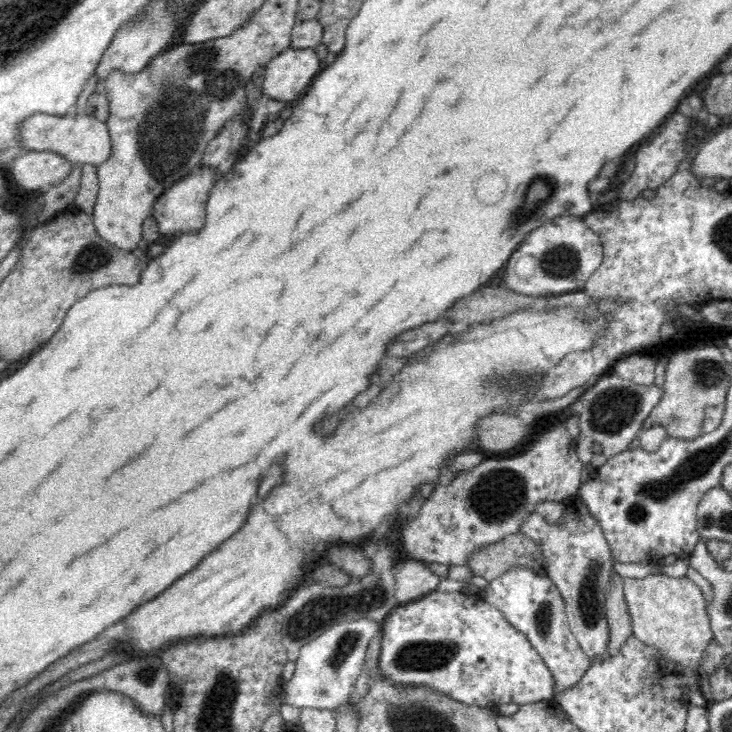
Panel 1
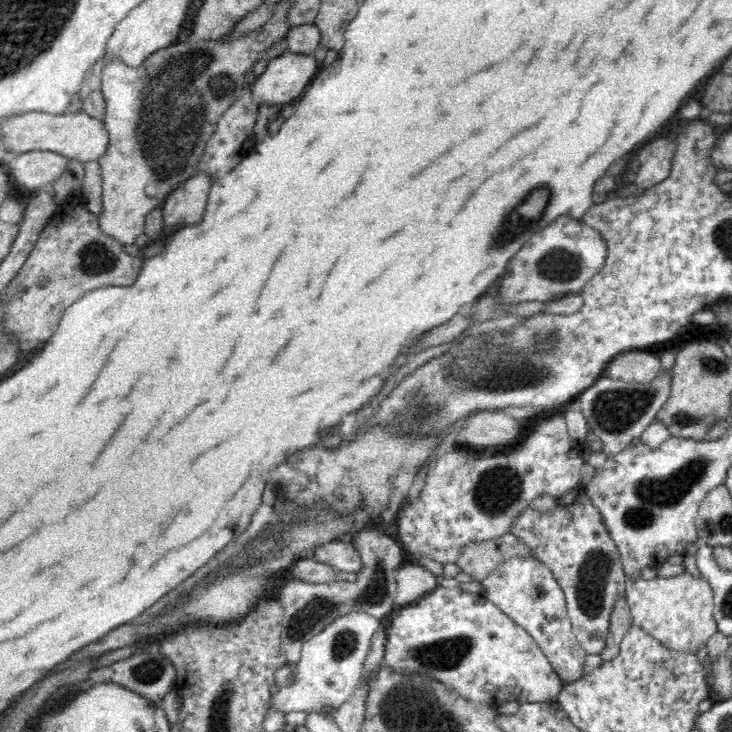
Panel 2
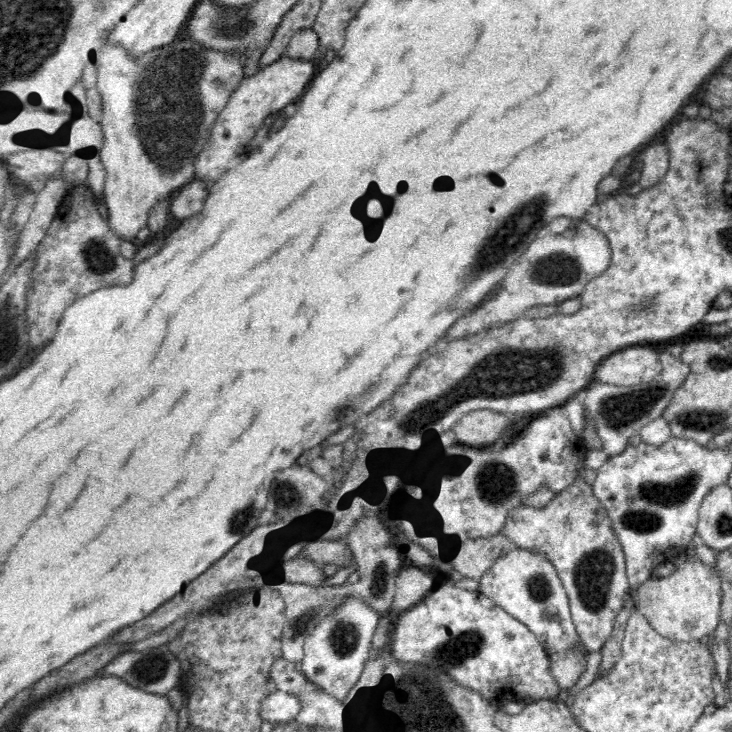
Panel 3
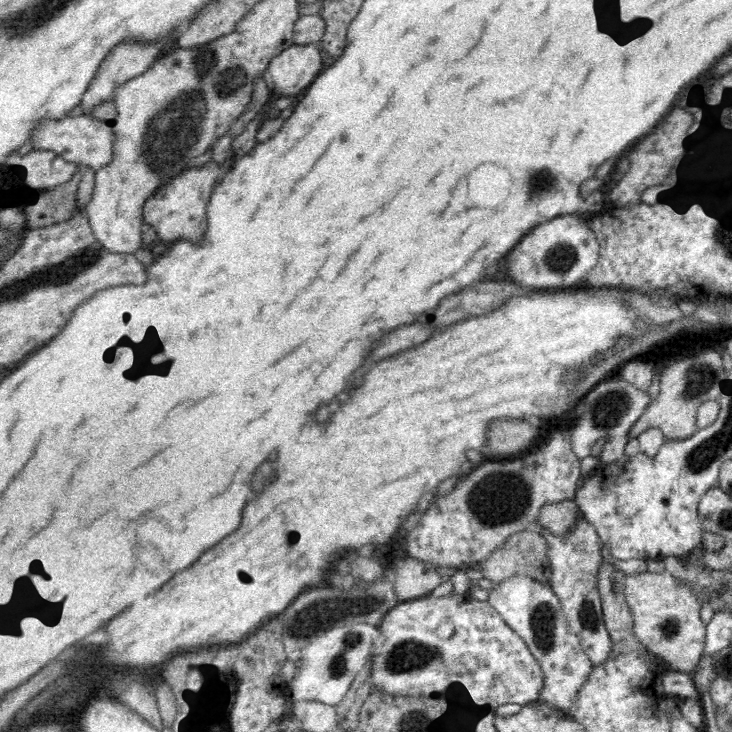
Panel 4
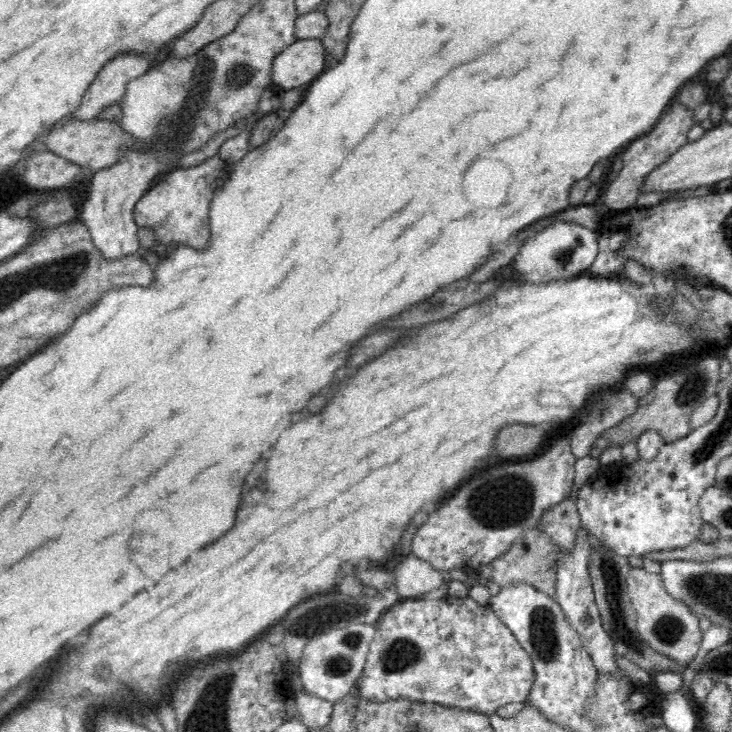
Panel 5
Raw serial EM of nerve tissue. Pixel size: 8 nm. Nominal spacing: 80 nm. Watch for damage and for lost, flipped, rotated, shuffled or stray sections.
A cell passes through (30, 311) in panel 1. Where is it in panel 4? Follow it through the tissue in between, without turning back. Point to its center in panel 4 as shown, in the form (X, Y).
(30, 298)

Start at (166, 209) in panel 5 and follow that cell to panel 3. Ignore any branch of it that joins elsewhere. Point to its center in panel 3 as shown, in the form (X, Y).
(192, 198)

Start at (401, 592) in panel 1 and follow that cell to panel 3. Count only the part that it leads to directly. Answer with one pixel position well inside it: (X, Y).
(412, 585)

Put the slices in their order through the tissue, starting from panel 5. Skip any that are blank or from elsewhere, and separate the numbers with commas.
5, 4, 1, 2, 3

